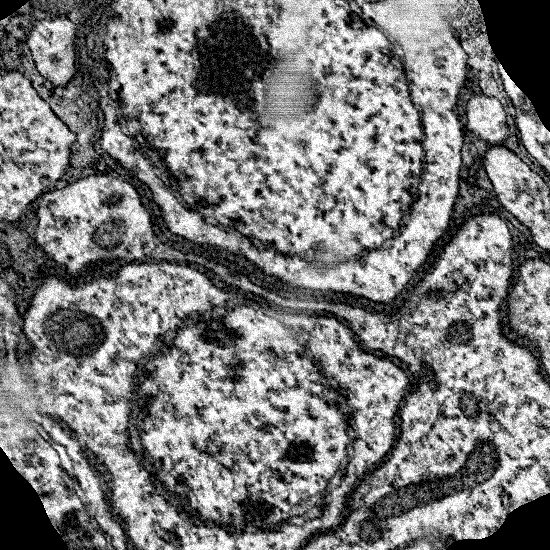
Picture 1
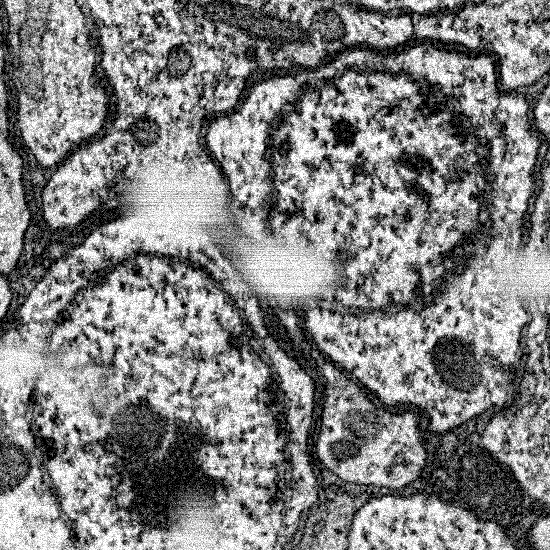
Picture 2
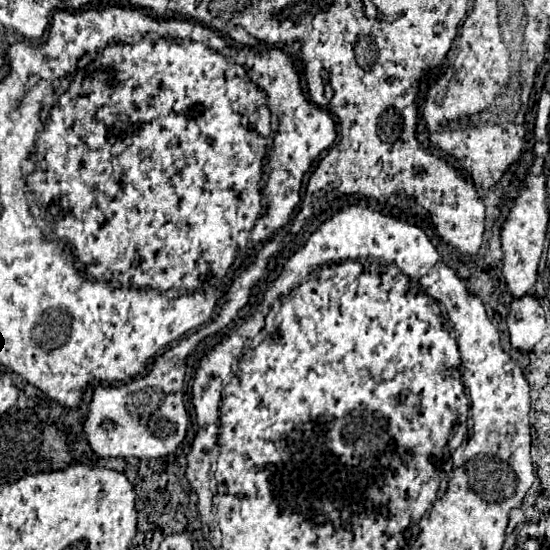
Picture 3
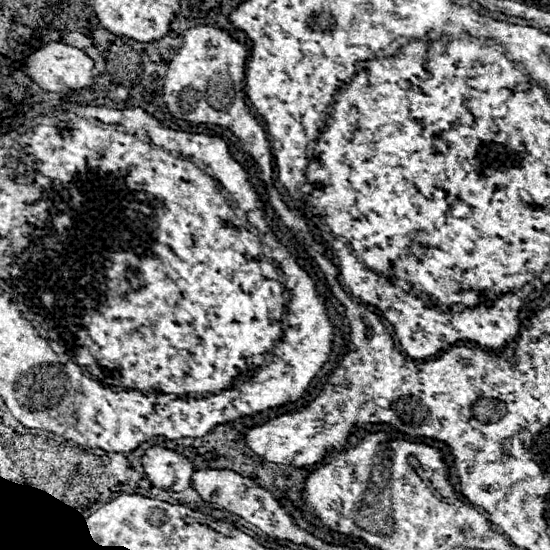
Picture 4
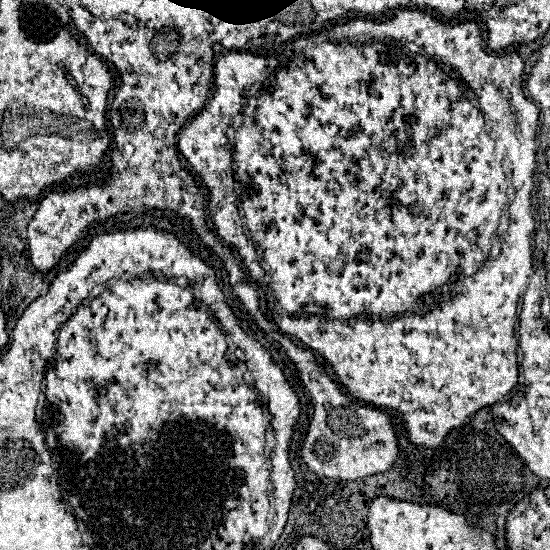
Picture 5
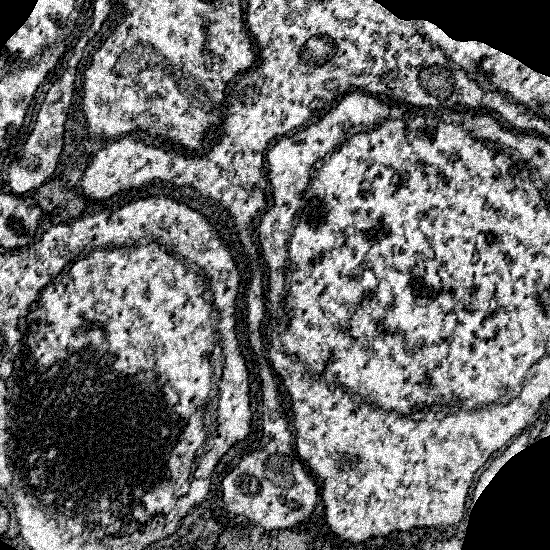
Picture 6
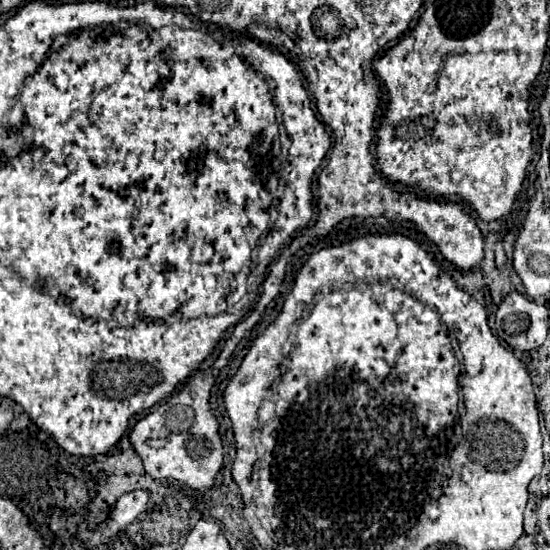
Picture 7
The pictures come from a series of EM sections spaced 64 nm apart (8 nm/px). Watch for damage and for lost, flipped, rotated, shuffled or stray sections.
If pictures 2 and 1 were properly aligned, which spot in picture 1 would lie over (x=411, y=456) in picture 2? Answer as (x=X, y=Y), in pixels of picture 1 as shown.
(x=54, y=228)

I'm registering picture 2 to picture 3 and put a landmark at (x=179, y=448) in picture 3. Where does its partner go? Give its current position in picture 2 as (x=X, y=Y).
(x=317, y=472)

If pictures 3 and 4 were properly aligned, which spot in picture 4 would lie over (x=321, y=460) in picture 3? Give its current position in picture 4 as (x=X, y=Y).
(x=112, y=233)

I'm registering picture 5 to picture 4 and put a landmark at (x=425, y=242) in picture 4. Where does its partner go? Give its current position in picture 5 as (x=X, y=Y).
(x=291, y=171)

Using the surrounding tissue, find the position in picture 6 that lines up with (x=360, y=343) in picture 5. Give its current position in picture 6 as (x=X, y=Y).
(x=337, y=408)

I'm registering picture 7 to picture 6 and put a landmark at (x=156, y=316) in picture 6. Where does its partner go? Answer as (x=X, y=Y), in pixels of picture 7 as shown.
(x=352, y=338)

